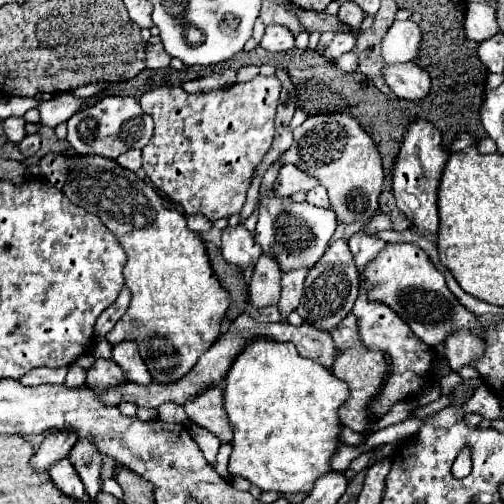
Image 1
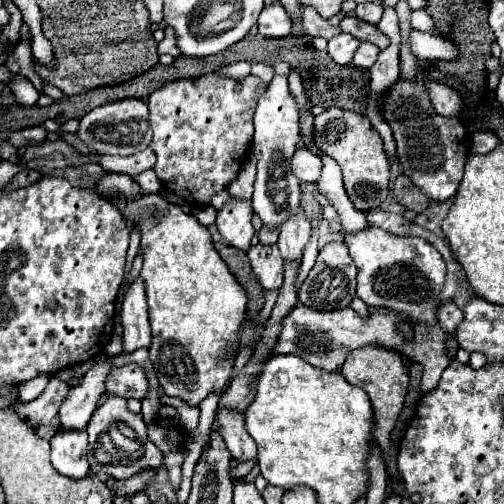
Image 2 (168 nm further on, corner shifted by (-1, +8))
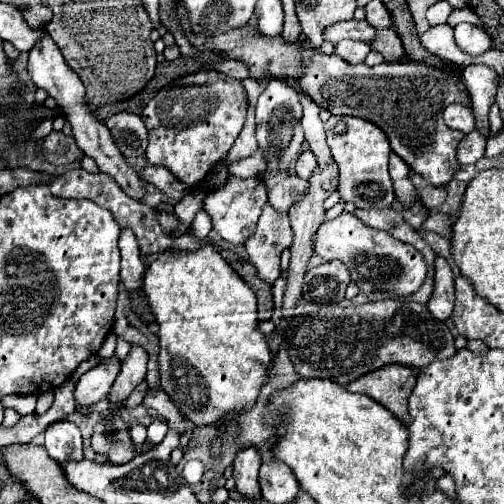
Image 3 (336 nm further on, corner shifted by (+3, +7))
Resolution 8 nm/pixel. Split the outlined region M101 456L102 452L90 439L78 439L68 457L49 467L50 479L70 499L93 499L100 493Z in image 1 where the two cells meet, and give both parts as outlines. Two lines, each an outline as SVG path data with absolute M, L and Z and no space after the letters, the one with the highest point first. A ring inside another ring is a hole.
M78 439L68 454L81 481L83 481L87 498L93 499L100 493L100 476L103 468L102 452L90 439Z
M69 457L55 462L48 470L50 479L53 479L56 488L59 488L59 491L66 496L70 496L70 499L81 500L87 498L83 481L81 481L81 477Z

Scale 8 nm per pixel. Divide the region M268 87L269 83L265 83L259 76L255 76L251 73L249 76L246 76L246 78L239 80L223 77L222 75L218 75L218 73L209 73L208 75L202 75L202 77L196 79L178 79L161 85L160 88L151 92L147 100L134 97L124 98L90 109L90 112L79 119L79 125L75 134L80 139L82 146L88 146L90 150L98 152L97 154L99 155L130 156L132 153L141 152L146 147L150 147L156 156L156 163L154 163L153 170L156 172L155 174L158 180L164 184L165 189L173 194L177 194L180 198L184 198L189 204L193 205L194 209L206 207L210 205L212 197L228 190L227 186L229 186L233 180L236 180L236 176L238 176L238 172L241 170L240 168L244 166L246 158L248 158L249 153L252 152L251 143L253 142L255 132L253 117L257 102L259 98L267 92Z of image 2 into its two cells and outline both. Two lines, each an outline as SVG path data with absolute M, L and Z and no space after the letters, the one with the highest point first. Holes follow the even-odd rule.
M209 73L196 79L170 81L151 92L146 100L153 131L149 147L156 156L153 170L165 189L184 198L194 209L210 205L212 197L228 190L227 186L236 180L240 168L252 152L253 117L257 102L268 87L269 83L251 73L239 80Z
M131 97L90 109L90 112L79 119L75 134L82 146L88 146L99 155L130 156L132 153L141 152L149 147L153 138L147 101Z

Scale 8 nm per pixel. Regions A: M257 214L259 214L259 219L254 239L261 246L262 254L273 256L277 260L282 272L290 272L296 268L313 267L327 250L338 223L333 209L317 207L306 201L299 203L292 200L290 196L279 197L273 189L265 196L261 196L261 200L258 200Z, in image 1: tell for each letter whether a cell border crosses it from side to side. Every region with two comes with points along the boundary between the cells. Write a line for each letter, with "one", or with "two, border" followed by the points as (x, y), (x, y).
A: one

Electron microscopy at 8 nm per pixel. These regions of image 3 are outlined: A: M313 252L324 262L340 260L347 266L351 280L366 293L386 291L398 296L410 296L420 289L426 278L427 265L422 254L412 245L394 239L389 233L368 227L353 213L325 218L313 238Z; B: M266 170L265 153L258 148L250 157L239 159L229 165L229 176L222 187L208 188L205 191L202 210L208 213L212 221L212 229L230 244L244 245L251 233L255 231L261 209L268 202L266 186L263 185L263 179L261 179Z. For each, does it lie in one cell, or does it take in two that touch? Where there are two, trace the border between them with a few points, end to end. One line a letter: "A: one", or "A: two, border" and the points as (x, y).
A: one
B: two, border (229, 176), (235, 175), (242, 178), (250, 176), (261, 177)

